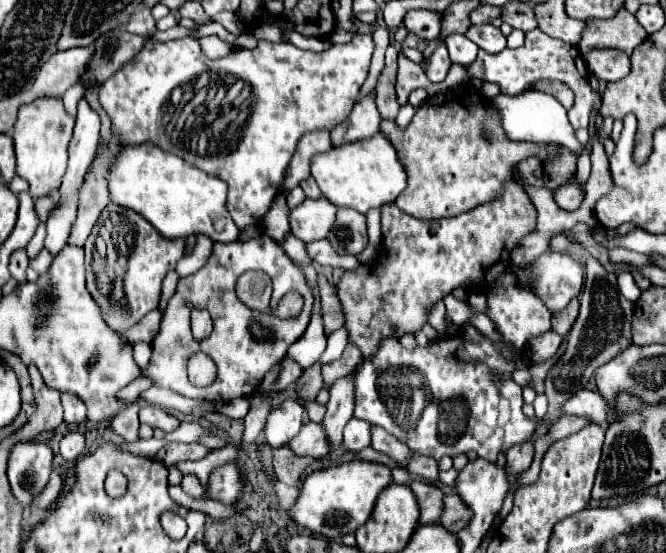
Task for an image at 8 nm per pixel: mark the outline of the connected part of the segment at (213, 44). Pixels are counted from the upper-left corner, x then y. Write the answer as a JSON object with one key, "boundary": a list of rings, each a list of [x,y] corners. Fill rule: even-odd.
{"boundary":[[[205,36],[205,38],[199,40],[199,44],[201,44],[203,54],[207,54],[209,58],[223,58],[223,56],[229,54],[231,48],[233,48],[231,44],[219,40],[217,36]]]}

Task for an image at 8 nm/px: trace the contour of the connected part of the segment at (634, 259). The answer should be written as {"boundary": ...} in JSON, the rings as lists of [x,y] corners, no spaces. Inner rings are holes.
{"boundary":[[[617,246],[617,248],[609,248],[609,262],[631,262],[635,266],[641,266],[641,264],[649,264],[647,256],[645,254],[639,254],[639,252],[633,252],[633,250],[627,250],[623,246]]]}

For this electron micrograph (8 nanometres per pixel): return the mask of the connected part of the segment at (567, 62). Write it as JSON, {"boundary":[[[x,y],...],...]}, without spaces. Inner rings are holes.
{"boundary":[[[539,28],[527,32],[525,44],[517,50],[505,48],[499,54],[489,54],[485,50],[479,50],[477,60],[471,66],[467,66],[467,72],[471,78],[481,78],[483,82],[497,84],[501,88],[501,94],[521,94],[521,92],[533,88],[535,82],[539,82],[539,80],[559,80],[559,82],[567,84],[575,94],[575,102],[569,110],[569,122],[573,128],[587,128],[591,108],[593,106],[599,108],[599,104],[601,104],[599,94],[595,94],[589,88],[589,70],[579,54],[579,50],[575,46],[569,46],[561,40],[547,36]]]}

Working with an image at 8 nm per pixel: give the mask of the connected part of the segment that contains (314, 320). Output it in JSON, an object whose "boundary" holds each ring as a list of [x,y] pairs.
{"boundary":[[[293,260],[293,264],[303,272],[303,276],[307,278],[311,292],[313,292],[313,312],[311,312],[311,322],[305,330],[305,334],[289,348],[287,358],[295,360],[297,364],[301,364],[303,368],[309,368],[313,362],[317,362],[321,358],[321,354],[325,352],[327,346],[327,338],[323,332],[323,322],[321,322],[321,302],[319,302],[319,286],[317,286],[317,272],[311,264],[299,264]]]}

